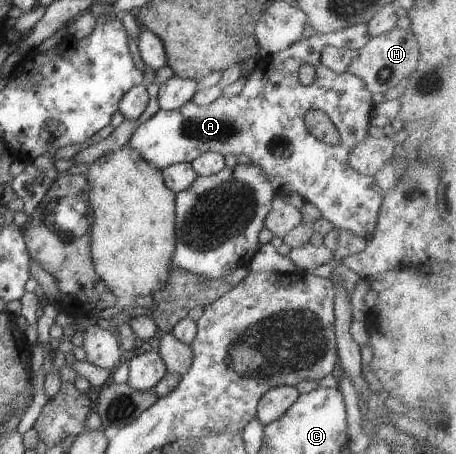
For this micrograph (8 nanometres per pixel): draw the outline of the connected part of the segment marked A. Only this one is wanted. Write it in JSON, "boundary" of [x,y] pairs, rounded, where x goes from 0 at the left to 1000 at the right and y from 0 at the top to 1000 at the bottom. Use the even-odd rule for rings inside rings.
{"boundary":[[[803,51],[754,59],[754,64],[728,73],[686,75],[675,84],[651,88],[636,104],[601,121],[583,123],[570,137],[559,139],[557,152],[539,172],[531,200],[513,214],[485,209],[461,231],[450,233],[412,222],[412,227],[373,244],[351,238],[322,267],[298,280],[279,311],[281,324],[292,328],[311,355],[329,359],[344,374],[384,359],[417,359],[447,335],[482,337],[487,346],[504,341],[504,337],[515,344],[539,341],[546,359],[566,363],[579,377],[603,427],[621,434],[632,425],[651,425],[671,445],[684,447],[697,460],[702,478],[724,487],[732,502],[768,509],[785,522],[807,524],[825,500],[829,458],[840,434],[833,412],[820,403],[814,388],[781,381],[759,359],[759,341],[785,311],[807,302],[805,284],[811,275],[809,262],[818,238],[811,218],[814,205],[781,165],[737,161],[715,152],[702,139],[702,119],[713,106],[783,110],[794,108],[807,90],[811,90],[811,77],[803,73]],[[667,143],[689,152],[684,183],[671,189],[660,187],[654,178],[656,150]],[[680,242],[706,244],[719,258],[743,300],[743,306],[737,306],[737,317],[706,313],[671,289],[667,269],[675,258],[669,251]]]}

